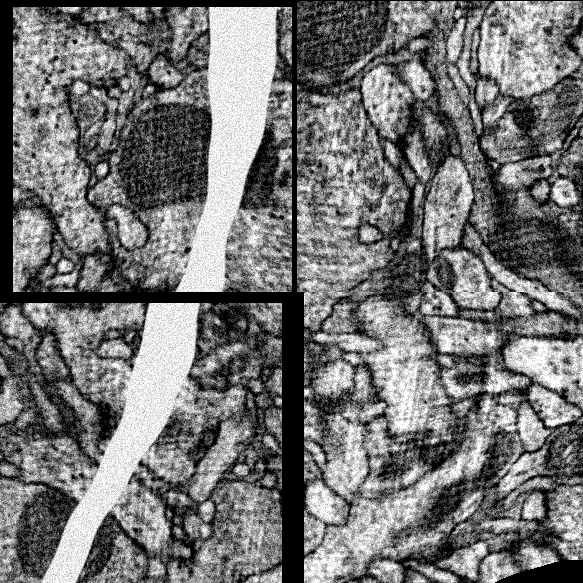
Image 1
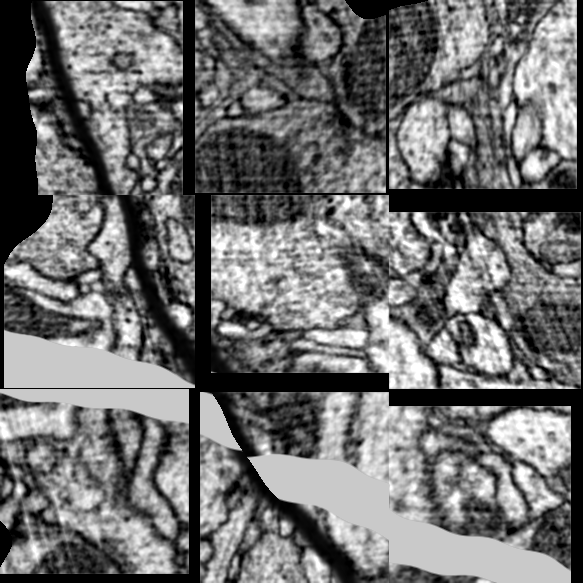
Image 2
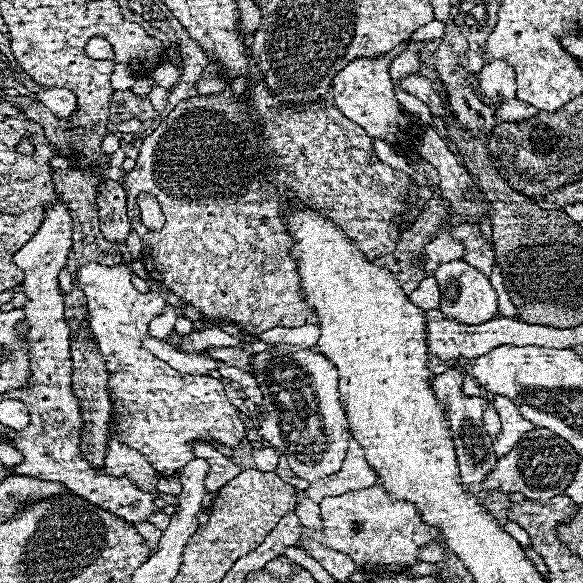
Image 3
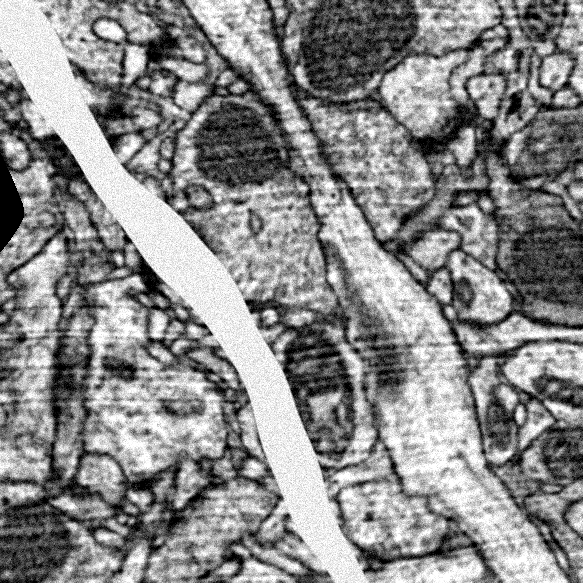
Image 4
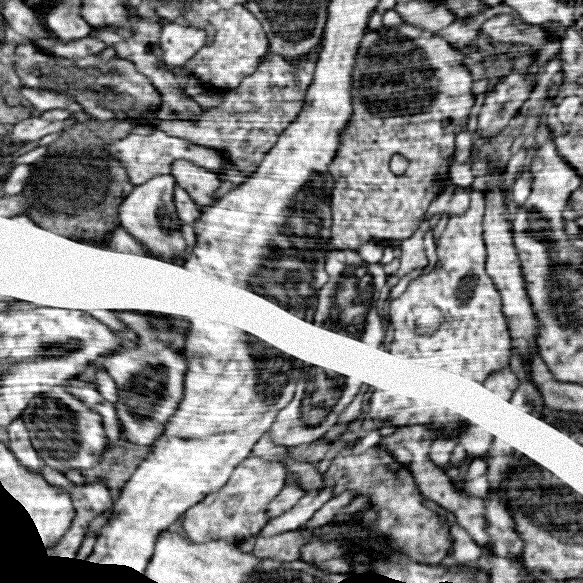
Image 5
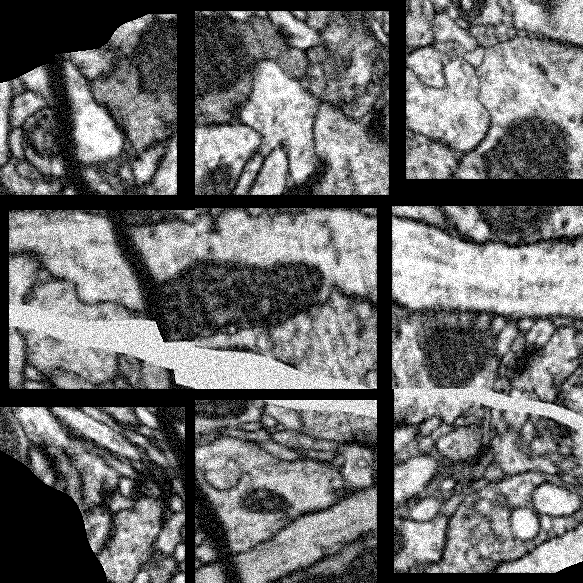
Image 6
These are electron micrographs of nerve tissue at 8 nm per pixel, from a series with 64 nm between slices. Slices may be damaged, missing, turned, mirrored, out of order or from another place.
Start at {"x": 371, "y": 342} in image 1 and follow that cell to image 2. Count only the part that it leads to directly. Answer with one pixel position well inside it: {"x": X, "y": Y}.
{"x": 355, "y": 338}

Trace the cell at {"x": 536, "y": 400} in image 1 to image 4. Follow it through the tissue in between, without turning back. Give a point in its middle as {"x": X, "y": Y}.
{"x": 539, "y": 420}

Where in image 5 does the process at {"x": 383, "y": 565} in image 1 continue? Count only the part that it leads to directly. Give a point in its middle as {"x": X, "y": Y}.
{"x": 307, "y": 505}

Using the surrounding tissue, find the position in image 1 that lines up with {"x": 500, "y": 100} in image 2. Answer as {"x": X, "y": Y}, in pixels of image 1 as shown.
{"x": 462, "y": 64}

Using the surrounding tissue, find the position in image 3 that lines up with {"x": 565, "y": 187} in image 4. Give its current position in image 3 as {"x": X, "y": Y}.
{"x": 564, "y": 205}

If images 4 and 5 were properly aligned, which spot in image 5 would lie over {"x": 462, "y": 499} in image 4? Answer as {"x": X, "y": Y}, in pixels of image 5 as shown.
{"x": 172, "y": 493}

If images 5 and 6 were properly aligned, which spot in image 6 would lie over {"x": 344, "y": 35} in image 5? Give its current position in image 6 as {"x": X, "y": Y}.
{"x": 494, "y": 282}

